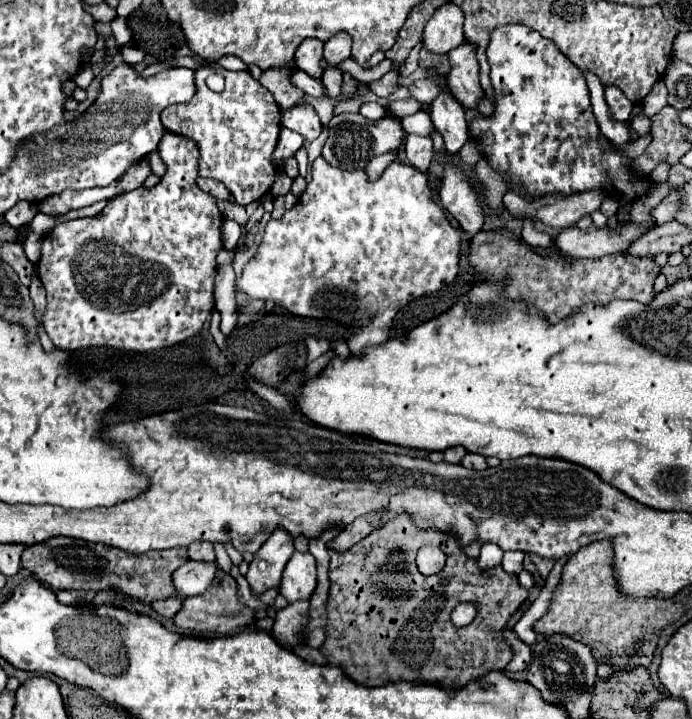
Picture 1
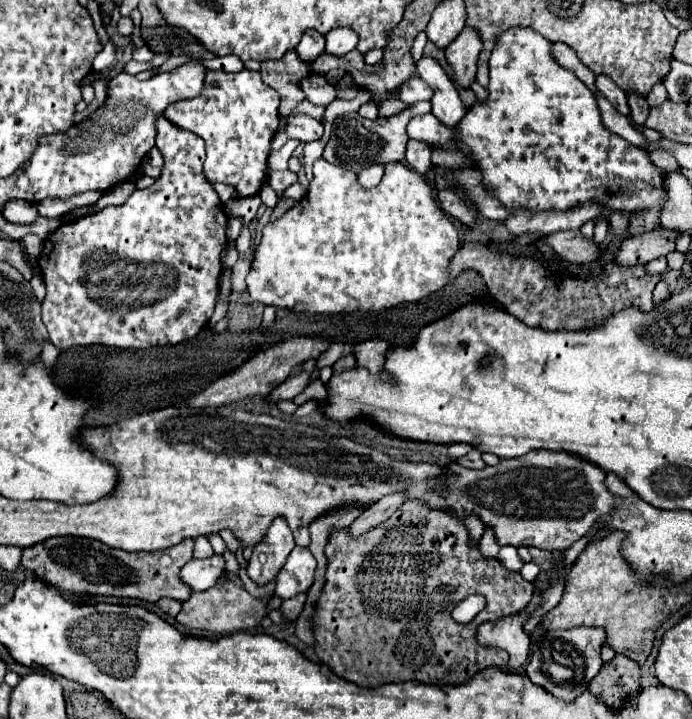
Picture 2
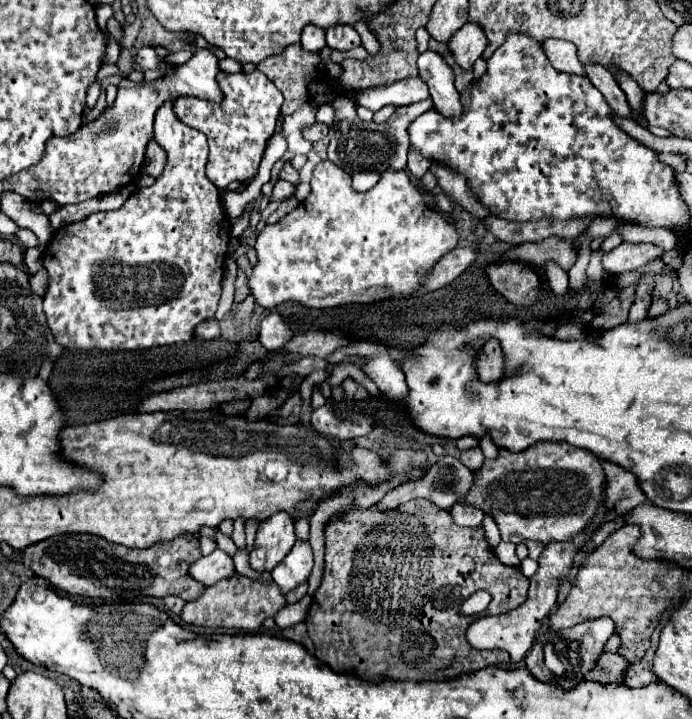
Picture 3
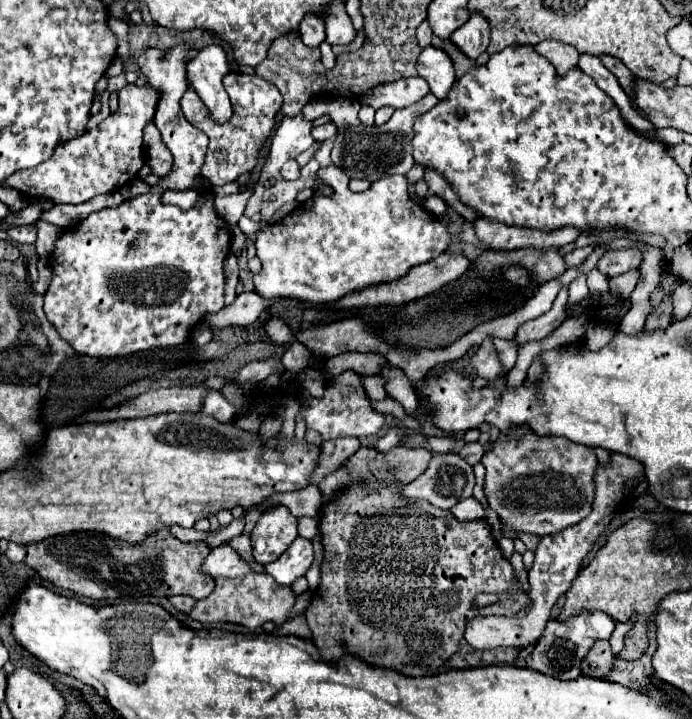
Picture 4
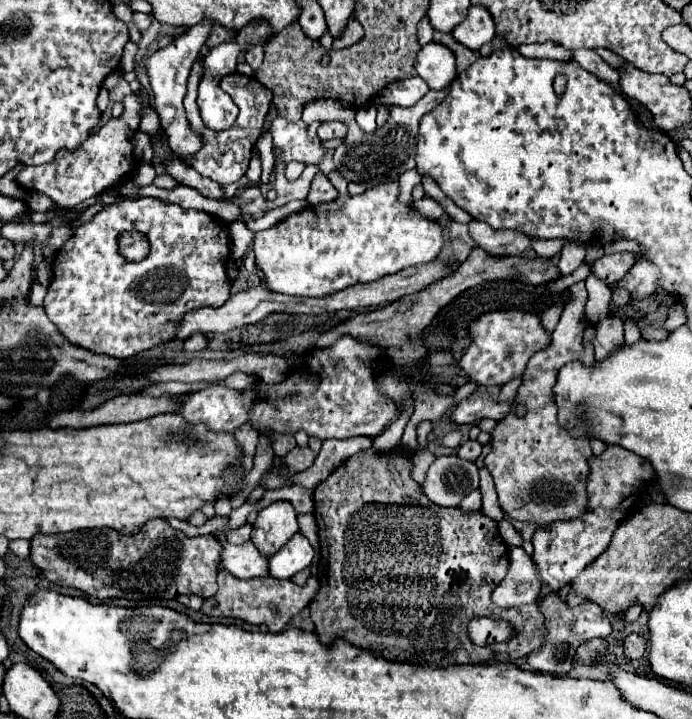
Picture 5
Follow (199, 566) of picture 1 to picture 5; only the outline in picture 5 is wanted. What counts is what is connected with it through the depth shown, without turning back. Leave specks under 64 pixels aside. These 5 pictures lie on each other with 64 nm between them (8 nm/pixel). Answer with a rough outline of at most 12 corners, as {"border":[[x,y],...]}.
{"border":[[248,540],[222,544],[220,568],[248,580],[264,578],[268,556]]}

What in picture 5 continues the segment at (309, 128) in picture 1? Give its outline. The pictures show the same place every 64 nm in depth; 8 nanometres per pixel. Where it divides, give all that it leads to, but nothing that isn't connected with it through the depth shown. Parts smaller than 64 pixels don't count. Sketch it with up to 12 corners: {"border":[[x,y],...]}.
{"border":[[324,122],[318,128],[320,140],[344,138],[348,124]]}

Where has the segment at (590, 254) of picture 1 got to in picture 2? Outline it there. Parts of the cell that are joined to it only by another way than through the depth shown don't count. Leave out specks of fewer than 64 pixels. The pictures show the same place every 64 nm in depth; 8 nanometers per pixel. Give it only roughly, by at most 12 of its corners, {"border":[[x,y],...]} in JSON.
{"border":[[580,232],[546,236],[566,264],[590,264],[598,246]]}

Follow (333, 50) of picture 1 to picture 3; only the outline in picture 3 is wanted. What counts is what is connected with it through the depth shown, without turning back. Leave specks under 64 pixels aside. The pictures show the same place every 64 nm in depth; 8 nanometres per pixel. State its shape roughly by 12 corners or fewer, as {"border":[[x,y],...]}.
{"border":[[350,24],[326,30],[326,44],[332,50],[350,50],[360,36]]}

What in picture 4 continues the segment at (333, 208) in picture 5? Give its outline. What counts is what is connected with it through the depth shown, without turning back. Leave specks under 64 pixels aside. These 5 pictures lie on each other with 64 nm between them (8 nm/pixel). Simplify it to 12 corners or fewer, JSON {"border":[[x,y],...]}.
{"border":[[404,176],[256,234],[260,296],[326,304],[448,248]]}

